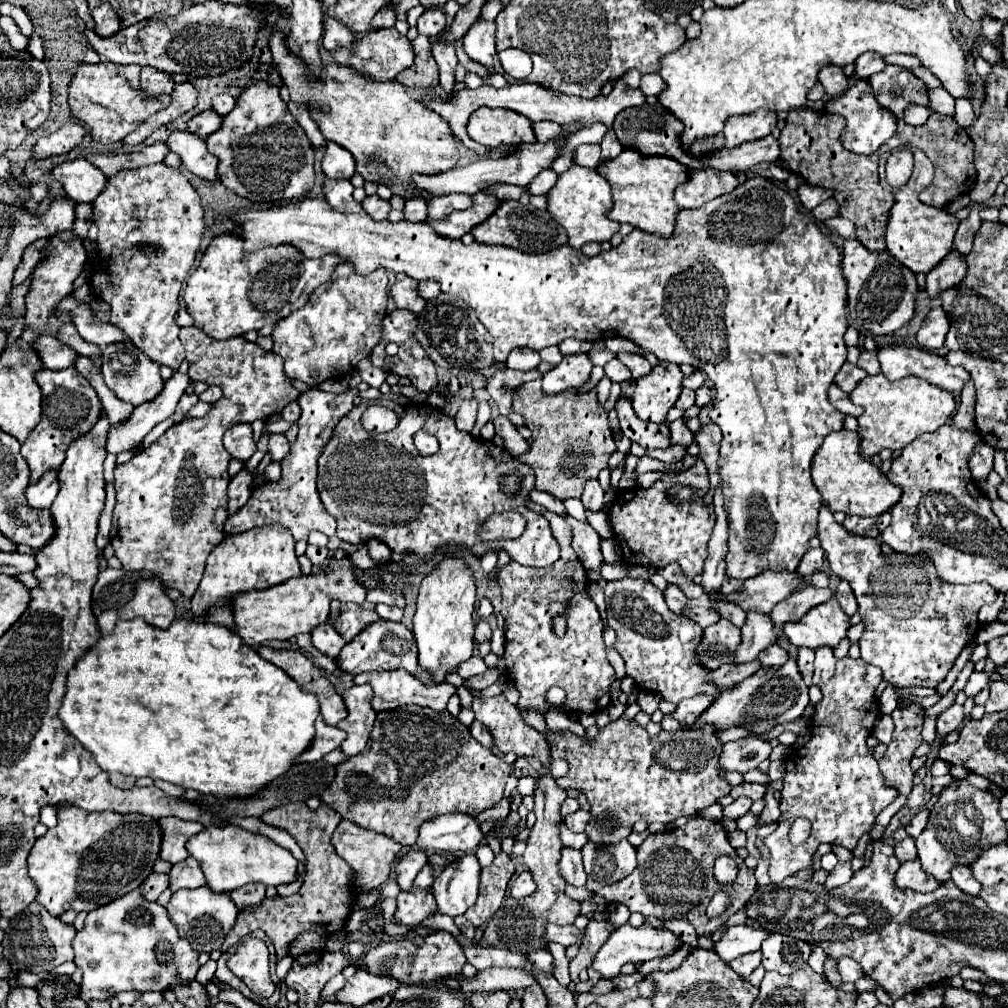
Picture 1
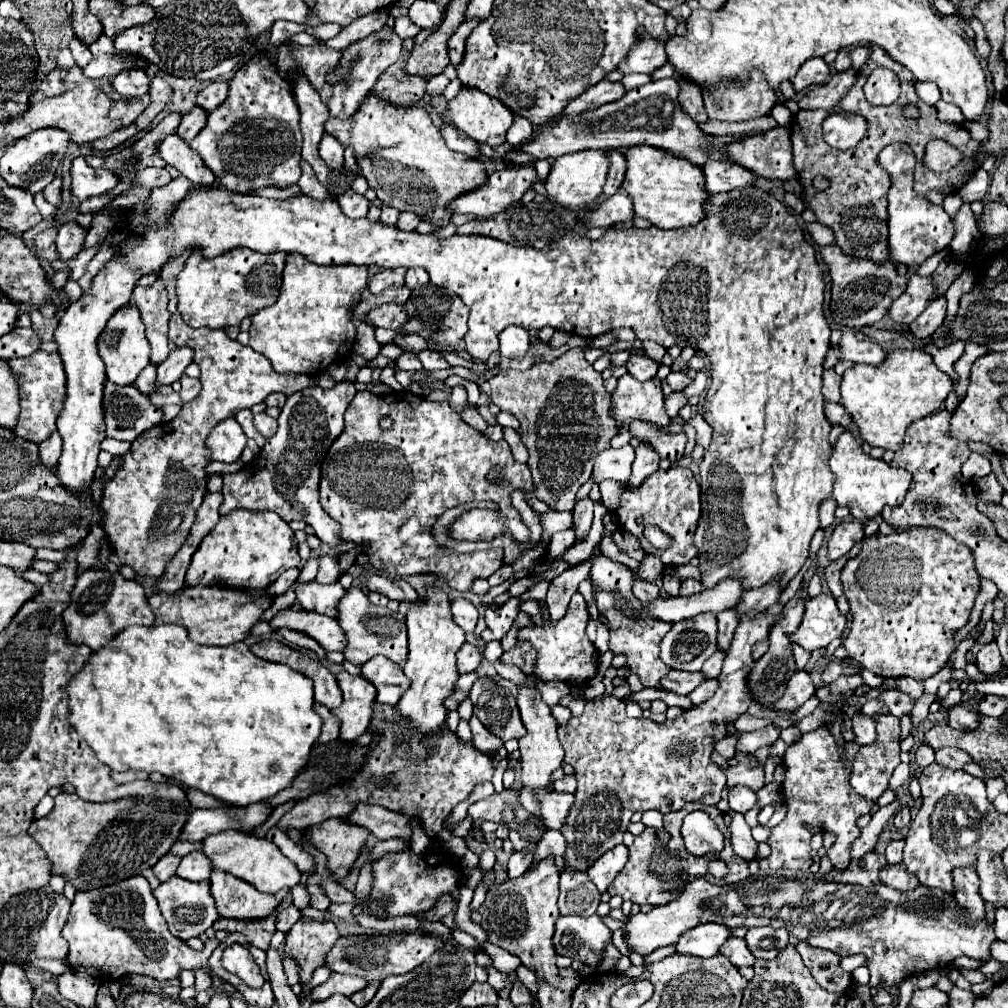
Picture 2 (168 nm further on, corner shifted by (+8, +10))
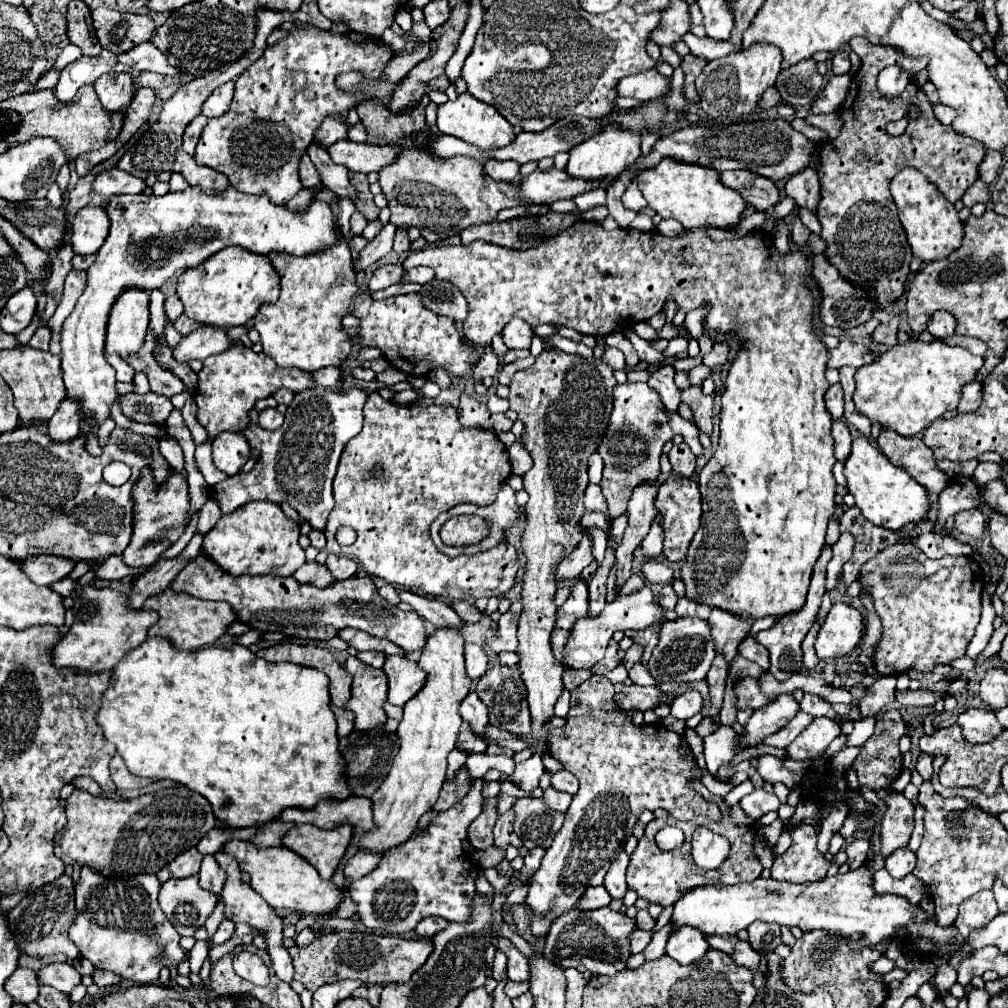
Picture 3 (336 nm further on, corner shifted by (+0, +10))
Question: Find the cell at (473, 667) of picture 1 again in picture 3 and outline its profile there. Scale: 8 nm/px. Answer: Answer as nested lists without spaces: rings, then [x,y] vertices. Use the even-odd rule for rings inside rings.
[[[466,644],[466,674],[478,680],[488,668],[488,654],[478,644]]]

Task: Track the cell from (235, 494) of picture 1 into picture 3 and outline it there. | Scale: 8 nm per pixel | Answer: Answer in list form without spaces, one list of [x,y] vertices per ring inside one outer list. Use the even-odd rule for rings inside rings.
[[[200,532],[194,534],[194,538],[188,542],[188,546],[176,558],[168,558],[168,560],[164,558],[164,560],[156,562],[144,576],[140,576],[134,582],[132,592],[128,594],[130,596],[130,604],[134,608],[142,608],[146,598],[168,590],[170,582],[174,582],[174,578],[184,570],[184,566],[188,562],[192,562],[200,554],[200,546],[202,546],[204,536],[206,534],[200,534]]]

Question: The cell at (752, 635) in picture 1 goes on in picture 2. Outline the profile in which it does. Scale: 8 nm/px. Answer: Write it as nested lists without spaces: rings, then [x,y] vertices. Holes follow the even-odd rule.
[[[714,652],[708,660],[706,660],[706,664],[702,666],[702,674],[704,674],[704,678],[718,678],[718,674],[720,674],[720,670],[722,670],[722,662],[724,662],[724,656],[726,656],[726,652]]]

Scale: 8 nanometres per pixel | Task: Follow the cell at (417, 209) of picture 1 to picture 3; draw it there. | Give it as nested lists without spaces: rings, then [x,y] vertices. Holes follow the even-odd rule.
[[[392,222],[384,224],[382,230],[378,232],[378,236],[360,252],[360,260],[354,264],[354,268],[368,268],[370,264],[374,264],[376,260],[384,258],[390,250],[392,250],[392,240],[394,240],[394,232],[396,226]]]

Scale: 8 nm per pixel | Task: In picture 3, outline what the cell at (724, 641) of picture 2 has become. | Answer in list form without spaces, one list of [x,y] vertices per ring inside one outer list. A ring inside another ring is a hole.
[[[716,656],[714,662],[712,662],[712,668],[710,668],[708,676],[706,676],[708,688],[710,688],[710,704],[704,704],[702,706],[704,718],[706,716],[718,718],[720,708],[722,708],[722,696],[724,696],[724,690],[726,690],[728,670],[730,670],[730,664],[722,656]]]

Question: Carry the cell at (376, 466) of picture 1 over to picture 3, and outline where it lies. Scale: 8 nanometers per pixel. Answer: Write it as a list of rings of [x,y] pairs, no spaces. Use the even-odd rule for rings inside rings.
[[[372,392],[364,404],[364,428],[346,444],[340,456],[334,478],[336,506],[324,532],[328,538],[326,552],[362,562],[370,576],[384,578],[386,582],[402,588],[420,588],[426,594],[444,598],[448,602],[474,602],[484,596],[490,598],[506,594],[512,588],[518,570],[518,556],[514,546],[500,542],[496,548],[478,556],[450,558],[434,546],[430,538],[430,524],[440,512],[450,510],[456,504],[491,504],[498,494],[498,486],[502,486],[502,482],[506,482],[510,476],[512,470],[506,446],[490,430],[464,428],[458,422],[456,408],[436,404],[396,404],[394,400],[384,400],[378,392]],[[340,526],[352,526],[356,530],[358,538],[352,546],[340,546],[336,542],[336,530]]]

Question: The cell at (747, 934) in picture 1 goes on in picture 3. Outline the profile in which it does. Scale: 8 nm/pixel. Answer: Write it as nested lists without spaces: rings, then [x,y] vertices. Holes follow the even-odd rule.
[[[682,926],[674,934],[670,934],[670,940],[666,946],[666,954],[680,964],[696,962],[706,954],[706,950],[710,950],[706,942],[706,934],[690,926]]]

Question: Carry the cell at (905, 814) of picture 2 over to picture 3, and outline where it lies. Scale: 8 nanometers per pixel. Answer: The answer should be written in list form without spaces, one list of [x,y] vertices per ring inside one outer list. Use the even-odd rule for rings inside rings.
[[[890,792],[884,798],[884,802],[888,804],[888,812],[882,818],[882,850],[880,852],[884,856],[890,856],[896,848],[906,846],[908,840],[910,840],[910,834],[912,834],[912,828],[914,828],[914,804],[912,804],[912,800],[908,800],[900,792]]]

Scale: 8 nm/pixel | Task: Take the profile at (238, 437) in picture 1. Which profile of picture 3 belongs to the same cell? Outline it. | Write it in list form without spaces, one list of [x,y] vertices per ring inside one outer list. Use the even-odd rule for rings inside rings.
[[[220,432],[212,442],[214,466],[228,476],[234,476],[248,462],[250,450],[242,432]]]

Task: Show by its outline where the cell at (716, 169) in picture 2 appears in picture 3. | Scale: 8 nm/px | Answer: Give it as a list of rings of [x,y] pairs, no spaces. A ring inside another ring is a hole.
[[[730,170],[720,174],[720,182],[738,194],[750,204],[754,204],[758,210],[766,212],[770,206],[774,206],[780,200],[778,188],[772,180],[754,174],[750,170]]]

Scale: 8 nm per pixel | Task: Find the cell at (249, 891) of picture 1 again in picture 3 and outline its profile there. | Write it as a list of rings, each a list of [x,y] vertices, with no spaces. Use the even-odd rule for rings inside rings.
[[[216,852],[214,854],[220,868],[226,872],[226,886],[222,888],[222,900],[224,900],[224,918],[232,920],[234,924],[248,924],[248,926],[254,926],[256,930],[260,930],[264,934],[264,942],[268,946],[268,954],[270,954],[270,960],[272,960],[272,968],[276,972],[276,976],[282,980],[282,982],[292,982],[294,980],[294,964],[290,962],[290,954],[288,950],[284,948],[282,944],[282,918],[276,914],[276,910],[260,896],[260,894],[254,894],[252,886],[244,884],[242,882],[242,876],[240,876],[240,868],[238,868],[238,862],[224,854],[224,852]]]

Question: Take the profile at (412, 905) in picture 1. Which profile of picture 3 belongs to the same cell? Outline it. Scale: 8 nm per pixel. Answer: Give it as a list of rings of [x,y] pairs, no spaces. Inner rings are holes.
[[[480,780],[472,790],[446,812],[440,812],[432,826],[412,836],[408,842],[384,854],[380,864],[366,876],[350,884],[350,896],[358,904],[362,924],[374,932],[404,934],[416,928],[422,918],[440,916],[450,922],[470,922],[470,898],[474,898],[478,868],[466,856],[462,842],[468,838],[468,826],[480,816],[484,806]]]

